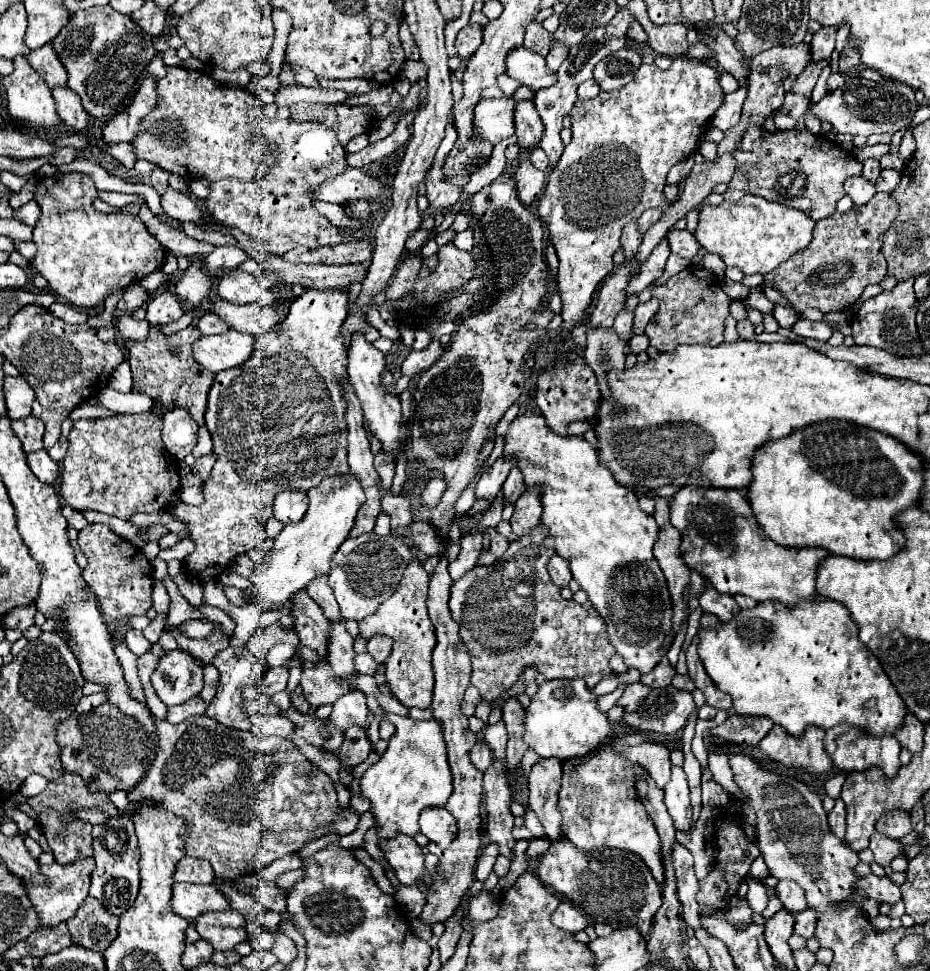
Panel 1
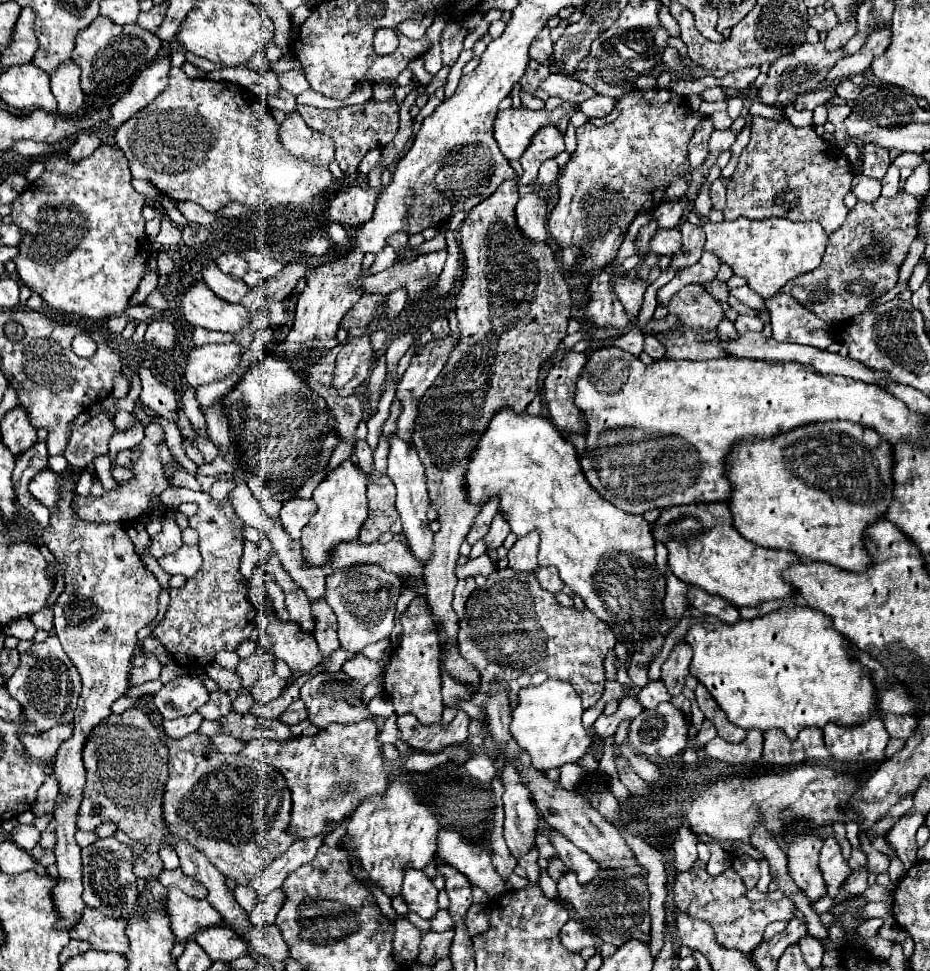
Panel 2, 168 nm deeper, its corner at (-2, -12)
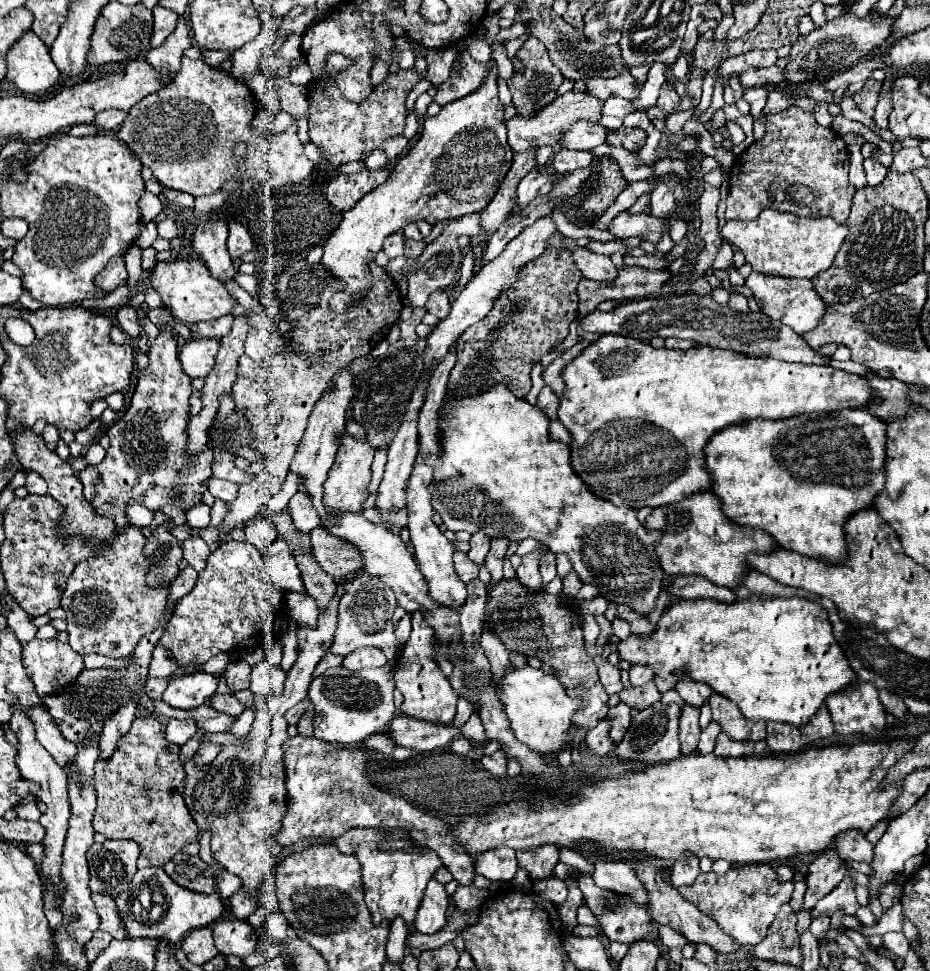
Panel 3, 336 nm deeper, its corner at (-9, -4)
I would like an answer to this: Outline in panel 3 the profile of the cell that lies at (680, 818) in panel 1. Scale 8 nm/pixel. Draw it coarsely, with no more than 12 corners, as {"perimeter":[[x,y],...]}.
{"perimeter":[[698,859],[674,863],[670,885],[690,885],[700,873]]}

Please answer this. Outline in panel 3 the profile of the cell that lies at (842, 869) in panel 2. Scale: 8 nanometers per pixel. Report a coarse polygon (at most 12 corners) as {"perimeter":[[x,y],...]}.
{"perimeter":[[828,849],[808,865],[798,933],[812,921],[818,899],[844,877],[846,865]]}

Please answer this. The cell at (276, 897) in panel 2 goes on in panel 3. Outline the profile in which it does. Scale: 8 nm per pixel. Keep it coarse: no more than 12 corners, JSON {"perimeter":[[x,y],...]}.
{"perimeter":[[280,911],[266,919],[266,939],[282,943],[288,933],[288,921]]}

